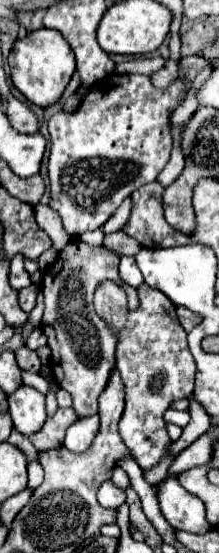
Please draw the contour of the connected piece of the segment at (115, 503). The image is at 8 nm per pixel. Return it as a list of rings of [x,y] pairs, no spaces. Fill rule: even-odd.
[[[107,480],[101,484],[97,498],[99,498],[99,504],[105,508],[119,508],[125,502],[125,490],[115,486],[111,480]]]

